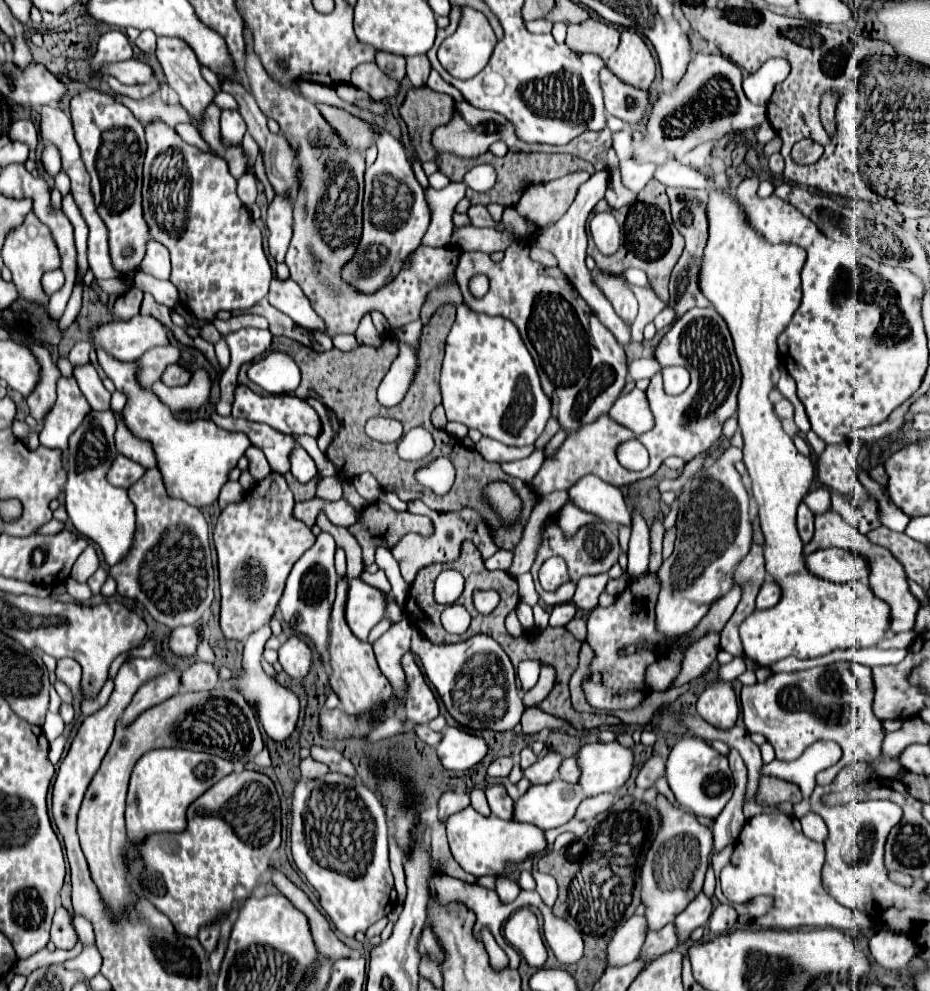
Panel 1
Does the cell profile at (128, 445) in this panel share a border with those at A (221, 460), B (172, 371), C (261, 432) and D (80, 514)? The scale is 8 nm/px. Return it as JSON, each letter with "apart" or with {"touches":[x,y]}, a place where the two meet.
{"A":{"touches":[140,438]},"B":"apart","C":"apart","D":{"touches":[114,434]}}

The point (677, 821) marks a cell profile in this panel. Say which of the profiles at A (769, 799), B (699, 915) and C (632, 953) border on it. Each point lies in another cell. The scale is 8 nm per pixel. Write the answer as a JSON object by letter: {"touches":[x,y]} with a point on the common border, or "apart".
{"A":"apart","B":{"touches":[687,904]},"C":{"touches":[646,922]}}

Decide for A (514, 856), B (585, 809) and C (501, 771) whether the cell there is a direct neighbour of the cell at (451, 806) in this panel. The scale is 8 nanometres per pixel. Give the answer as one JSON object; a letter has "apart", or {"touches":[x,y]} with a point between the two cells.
{"A":{"touches":[456,813]},"B":"apart","C":"apart"}

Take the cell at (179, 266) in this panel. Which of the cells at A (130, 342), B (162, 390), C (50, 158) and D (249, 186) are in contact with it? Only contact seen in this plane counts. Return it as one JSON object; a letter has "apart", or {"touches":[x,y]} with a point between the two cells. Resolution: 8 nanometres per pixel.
{"A":"apart","B":"apart","C":"apart","D":{"touches":[238,195]}}

